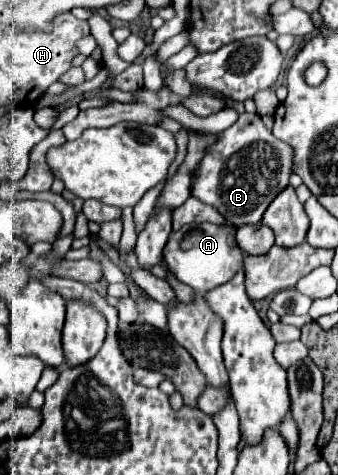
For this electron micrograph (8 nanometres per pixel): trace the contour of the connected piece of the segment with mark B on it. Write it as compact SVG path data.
M244 113L218 141L210 147L202 167L198 167L198 183L194 183L194 197L218 209L234 227L260 223L268 205L290 185L294 149L272 135L264 127L258 113Z

